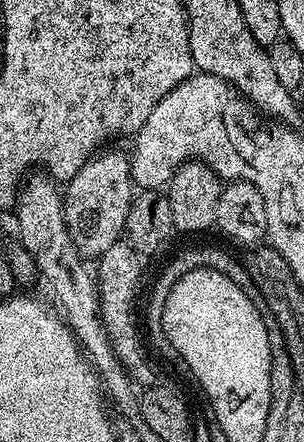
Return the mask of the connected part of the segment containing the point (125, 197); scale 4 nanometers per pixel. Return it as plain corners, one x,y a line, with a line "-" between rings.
116,148
110,149
109,152
107,150
101,151
88,160
86,166
82,166
82,170
78,170
78,174
74,174
72,180
67,181
62,193
65,224
70,235
75,237
76,245
82,257
99,258
102,254
106,254
106,250
110,250
110,246
121,243
128,211
134,199
132,162
129,153
127,151
119,152

